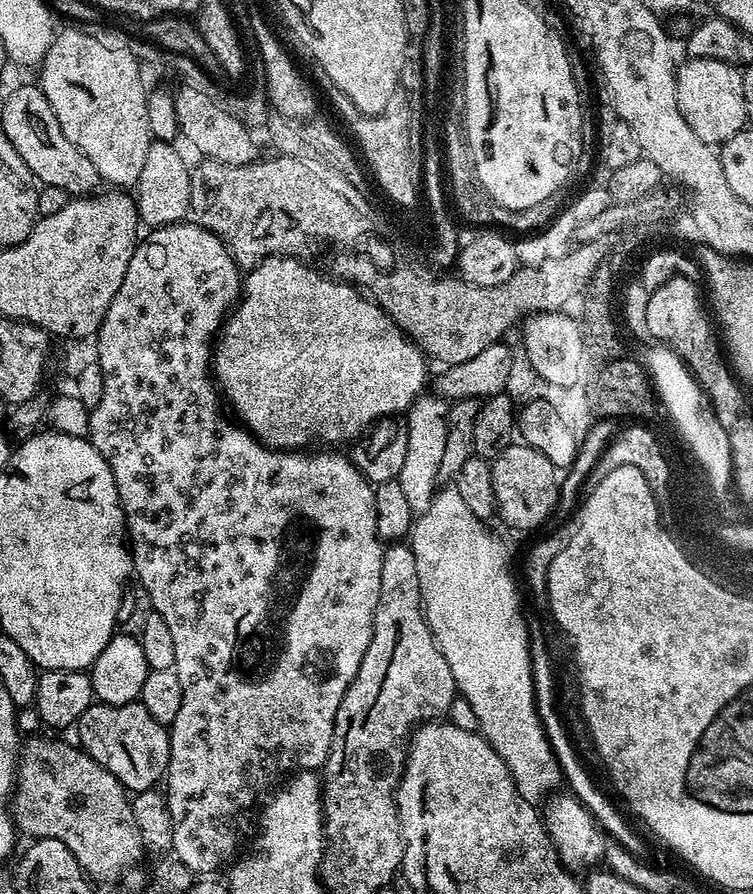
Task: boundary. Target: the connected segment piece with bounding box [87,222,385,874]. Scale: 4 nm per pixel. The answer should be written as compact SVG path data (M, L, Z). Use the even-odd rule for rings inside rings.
M195 222L167 224L161 228L151 229L147 234L149 236L145 240L143 237L137 243L134 254L130 258L130 266L126 266L126 278L122 278L122 286L118 286L118 294L114 294L114 302L110 302L110 310L106 310L106 318L102 318L102 326L96 331L94 337L94 343L96 343L96 356L94 356L94 360L95 363L100 365L100 369L102 370L102 383L105 385L105 388L102 389L102 402L98 402L98 406L90 409L92 417L90 418L87 439L92 441L93 446L98 450L98 454L102 454L102 458L108 460L110 470L114 474L114 482L118 486L118 498L124 511L124 522L127 532L126 540L130 545L135 579L140 579L137 580L139 587L146 590L146 594L152 603L152 610L164 619L166 626L170 626L170 634L174 637L174 662L176 663L174 671L178 674L178 682L182 682L182 707L178 709L178 718L174 718L174 722L170 725L170 762L168 763L168 771L166 773L166 785L168 784L168 788L166 787L166 803L168 805L168 813L170 814L170 822L172 823L172 843L170 848L175 858L181 860L193 874L199 874L199 872L212 872L208 874L216 874L216 871L224 863L227 865L237 855L236 832L232 829L232 823L235 822L236 815L239 812L246 811L260 795L263 797L273 787L272 780L268 776L280 776L279 778L284 778L289 774L295 773L297 770L320 770L323 769L325 762L328 761L338 706L342 706L342 698L346 694L350 682L354 682L354 678L358 674L358 666L362 666L362 658L370 646L370 638L374 630L376 607L378 606L378 598L382 590L382 558L384 557L385 545L382 543L380 535L376 532L376 523L374 522L375 487L359 472L347 455L339 456L336 453L339 451L336 450L273 450L271 448L265 448L247 428L237 426L235 423L232 425L224 417L224 412L220 409L222 396L218 391L218 385L214 379L214 341L217 339L226 317L231 313L242 291L242 272L232 261L228 247L210 230L206 230L201 224Z

